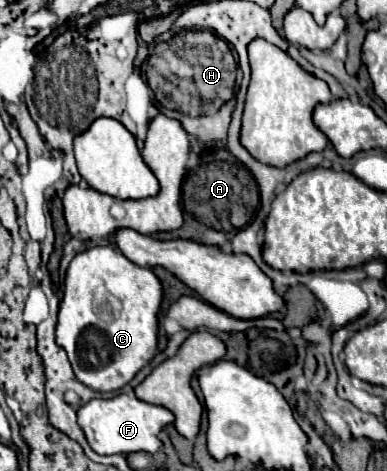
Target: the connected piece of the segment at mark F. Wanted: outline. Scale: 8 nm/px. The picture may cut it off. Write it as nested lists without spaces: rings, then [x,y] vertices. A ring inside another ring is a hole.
[[[119,394],[111,400],[91,400],[89,404],[79,408],[77,416],[89,446],[97,454],[131,454],[131,452],[155,454],[161,448],[161,440],[157,438],[159,432],[175,420],[167,408],[147,404],[137,398],[129,398],[127,394]]]

